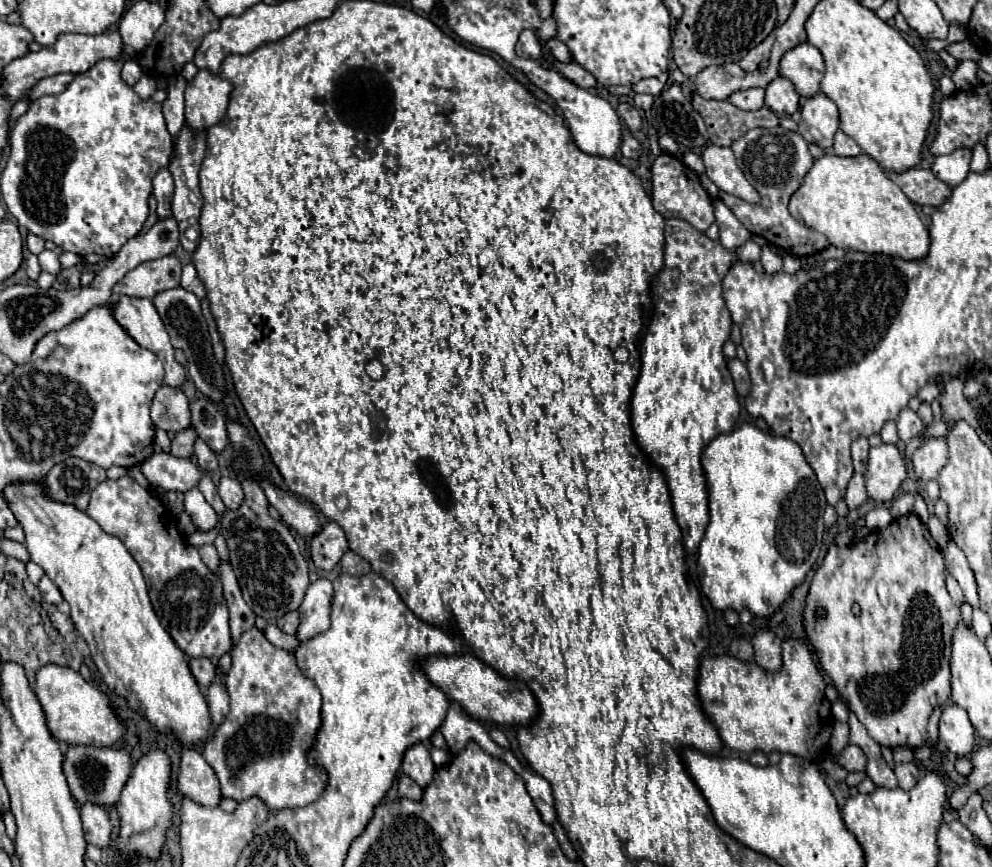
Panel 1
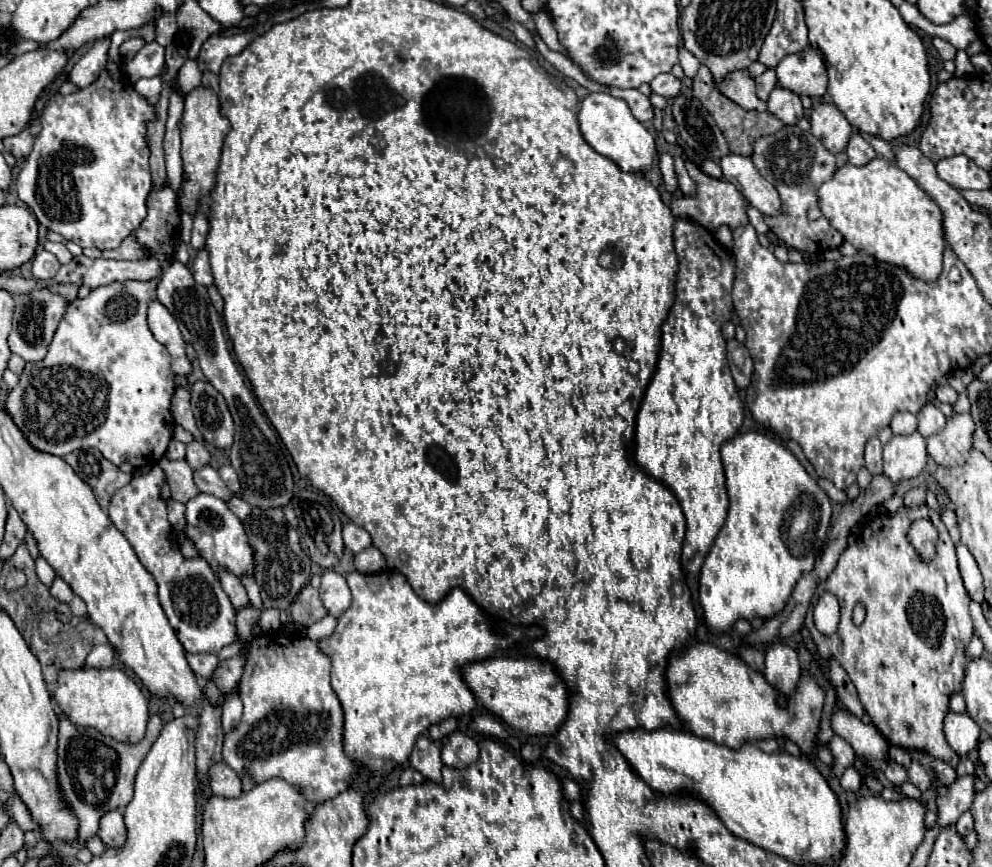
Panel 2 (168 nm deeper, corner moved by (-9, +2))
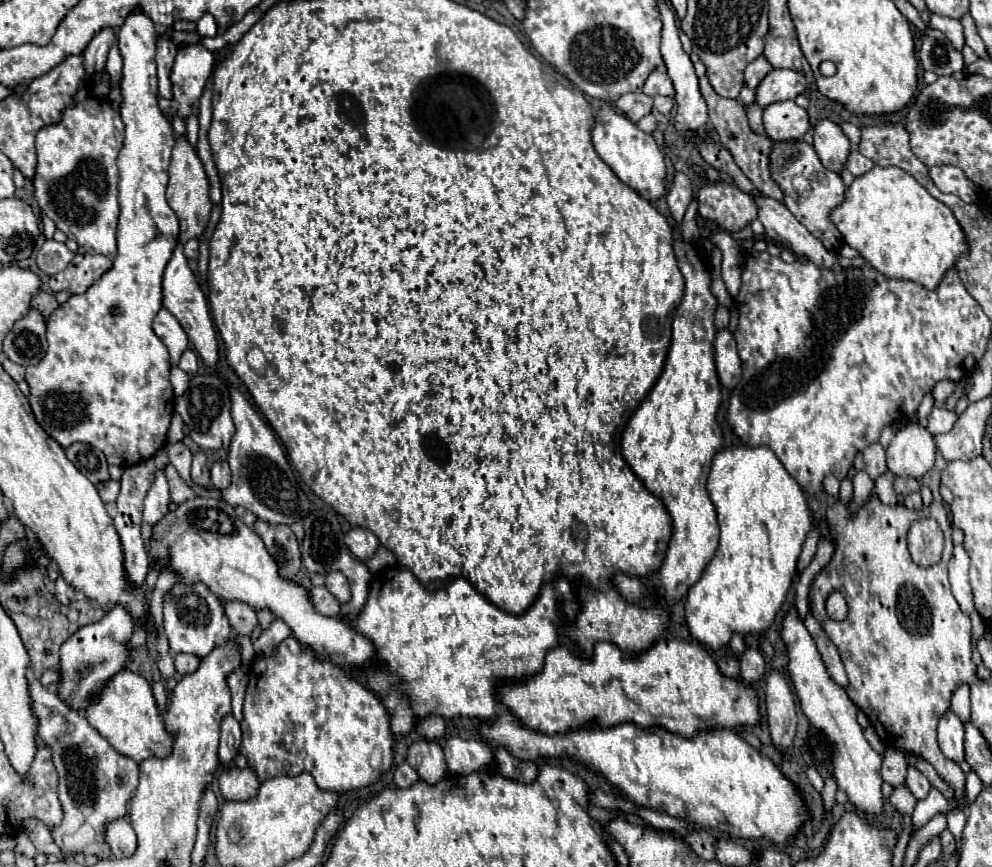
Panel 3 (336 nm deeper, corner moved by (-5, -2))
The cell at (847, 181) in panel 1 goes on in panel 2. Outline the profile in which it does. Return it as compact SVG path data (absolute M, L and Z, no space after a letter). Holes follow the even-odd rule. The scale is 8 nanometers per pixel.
M875 158L865 166L853 166L845 164L835 172L835 176L825 182L819 190L819 208L829 220L829 224L839 230L845 238L845 242L853 244L857 250L863 250L865 254L877 258L879 262L889 262L893 266L901 266L909 270L915 278L921 278L923 282L935 282L941 276L943 266L943 248L945 248L945 236L943 236L943 214L939 206L927 196L925 190L919 188L919 184L909 178L901 168L897 168L891 160Z

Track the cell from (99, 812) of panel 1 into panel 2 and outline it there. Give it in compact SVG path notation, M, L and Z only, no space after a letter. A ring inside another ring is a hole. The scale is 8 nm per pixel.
M111 810L101 818L99 838L109 848L119 848L125 844L127 830L125 830L125 822L123 822L123 814L119 810Z

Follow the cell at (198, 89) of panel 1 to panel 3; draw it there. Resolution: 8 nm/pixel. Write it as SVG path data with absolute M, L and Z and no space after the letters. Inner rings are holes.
M177 136L175 148L173 148L173 158L171 158L171 166L169 166L167 198L169 198L169 206L175 210L175 214L179 218L179 224L181 224L179 242L185 244L191 238L199 238L207 228L207 220L209 220L213 204L209 200L207 172L203 168L203 162L201 162L195 146L189 144L187 136Z

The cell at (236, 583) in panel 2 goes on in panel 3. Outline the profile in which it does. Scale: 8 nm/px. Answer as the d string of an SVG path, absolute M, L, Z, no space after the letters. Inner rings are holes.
M227 600L225 602L225 614L229 616L229 624L235 630L235 634L241 636L251 636L253 628L257 626L257 616L255 610L245 604L245 602L237 602L237 600Z

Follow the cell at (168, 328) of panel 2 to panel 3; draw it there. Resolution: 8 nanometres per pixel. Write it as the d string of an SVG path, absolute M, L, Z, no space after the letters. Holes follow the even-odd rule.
M161 308L153 320L153 332L167 346L169 356L171 356L171 366L177 366L181 354L189 346L189 340L187 340L187 334L183 332L183 328L179 326L179 322L175 320L175 316L171 312L167 312L165 308Z

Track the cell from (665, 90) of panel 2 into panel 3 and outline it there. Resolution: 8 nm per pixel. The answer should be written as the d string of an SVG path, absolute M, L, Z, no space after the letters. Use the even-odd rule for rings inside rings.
M655 70L641 88L647 96L675 96L675 88L665 70Z

